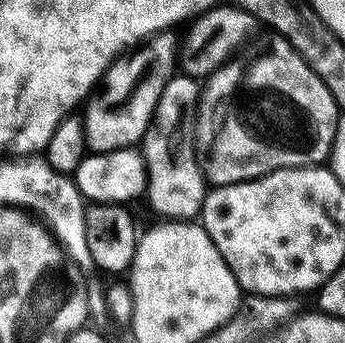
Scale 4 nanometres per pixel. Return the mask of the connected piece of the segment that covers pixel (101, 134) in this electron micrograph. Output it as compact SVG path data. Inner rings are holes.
M165 29L150 36L129 53L119 55L103 73L98 86L85 100L86 115L81 116L86 146L91 152L119 151L141 144L152 121L156 101L160 101L164 85L168 85L168 81L176 73L180 43L179 40L174 40L173 33L173 30Z

